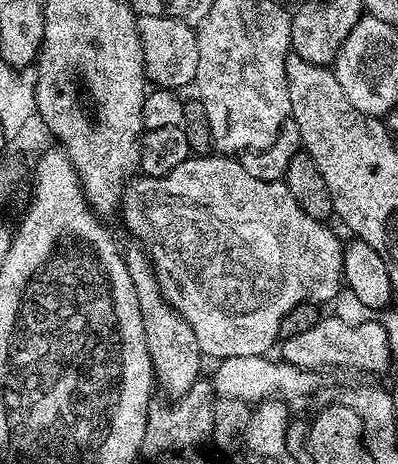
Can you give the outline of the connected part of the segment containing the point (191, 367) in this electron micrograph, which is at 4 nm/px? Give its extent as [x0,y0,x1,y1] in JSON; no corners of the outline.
[124,243,203,399]

